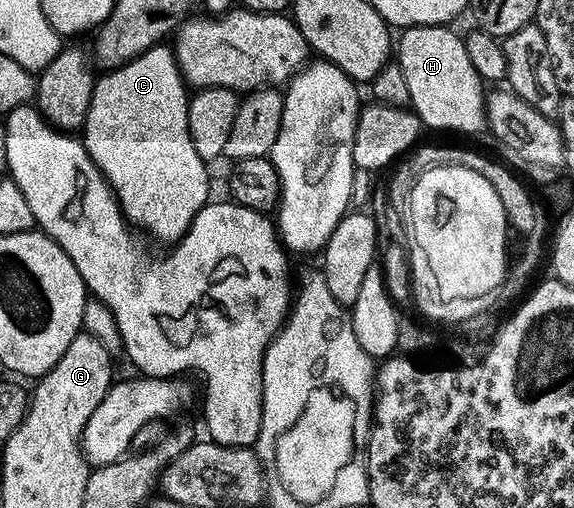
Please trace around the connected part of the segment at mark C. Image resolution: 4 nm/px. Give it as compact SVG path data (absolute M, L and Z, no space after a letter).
M165 44L152 46L138 58L132 58L116 70L102 73L94 81L91 108L83 127L85 150L113 189L126 222L130 227L138 231L146 230L151 237L168 244L180 242L197 213L211 198L210 167L199 156L199 152L195 152L195 144L191 144L191 132L187 124L190 95L185 94L185 90L187 83L181 76L172 49Z

